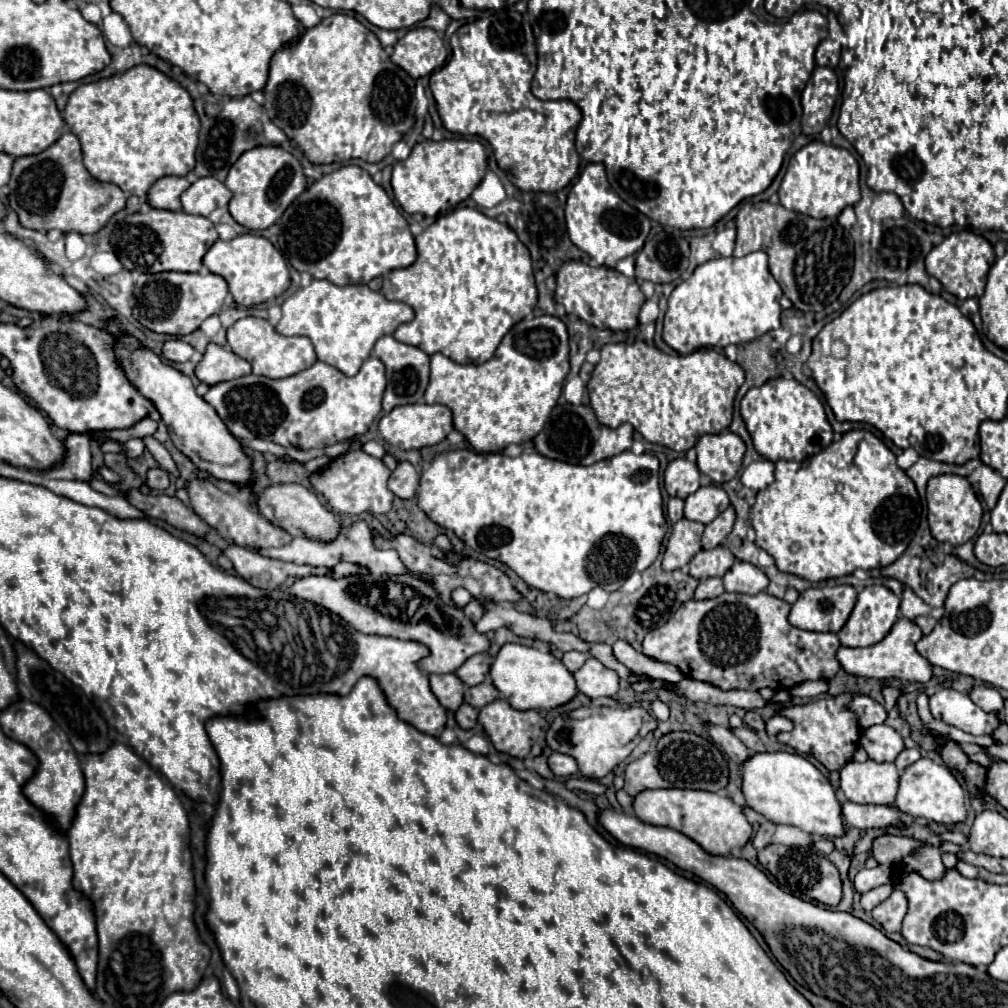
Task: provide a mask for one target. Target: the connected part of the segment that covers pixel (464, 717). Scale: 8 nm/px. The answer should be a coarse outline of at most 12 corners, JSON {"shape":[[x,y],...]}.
{"shape":[[462,704],[456,722],[464,730],[478,724],[478,710]]}

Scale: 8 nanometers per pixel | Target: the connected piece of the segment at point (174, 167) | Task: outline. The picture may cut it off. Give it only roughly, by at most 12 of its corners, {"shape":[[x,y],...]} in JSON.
{"shape":[[140,64],[78,86],[86,170],[146,196],[194,170],[200,120]]}

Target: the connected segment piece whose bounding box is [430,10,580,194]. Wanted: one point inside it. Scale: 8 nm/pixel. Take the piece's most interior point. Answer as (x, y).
(483, 90)

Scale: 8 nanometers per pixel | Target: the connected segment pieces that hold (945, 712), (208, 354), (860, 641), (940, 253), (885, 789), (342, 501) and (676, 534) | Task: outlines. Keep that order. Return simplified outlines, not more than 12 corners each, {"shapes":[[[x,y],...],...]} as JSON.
{"shapes":[[[944,688],[930,696],[930,712],[974,736],[992,734],[996,714],[968,694]],[[208,344],[196,364],[208,386],[236,380],[252,368],[222,346]],[[866,586],[838,632],[842,646],[878,644],[898,620],[900,598]],[[969,229],[926,256],[959,301],[980,298],[992,244]],[[850,760],[840,790],[856,804],[894,806],[892,762]],[[362,450],[310,476],[336,514],[386,514],[390,470]],[[682,518],[672,526],[664,570],[686,566],[702,550],[704,524]]]}

